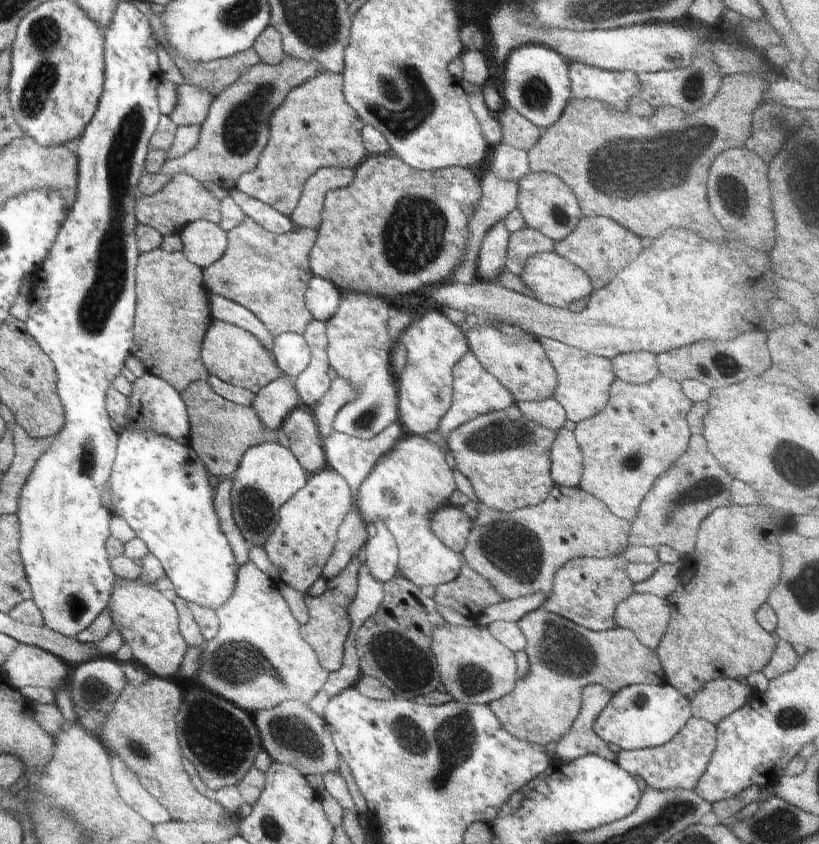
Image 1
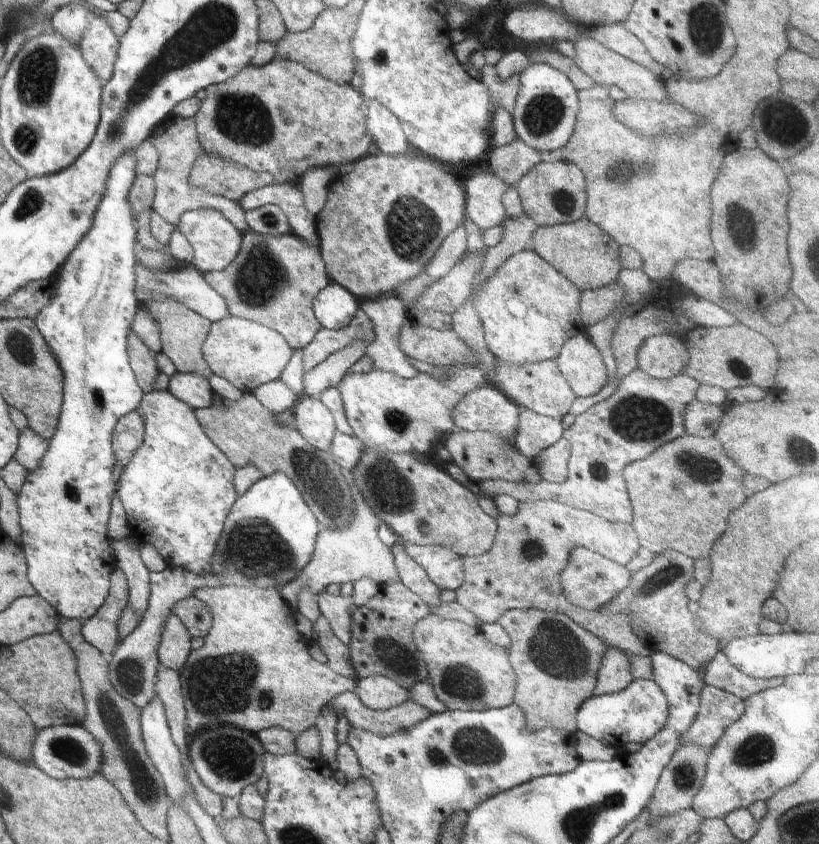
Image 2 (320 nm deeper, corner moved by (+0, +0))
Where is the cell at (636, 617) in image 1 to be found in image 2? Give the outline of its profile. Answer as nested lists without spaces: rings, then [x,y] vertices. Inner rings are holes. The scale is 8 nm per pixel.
[[[519,501],[519,510],[514,516],[500,516],[498,518],[497,535],[492,548],[477,557],[464,557],[464,582],[457,588],[457,601],[472,612],[482,623],[496,623],[506,611],[512,609],[537,608],[549,613],[560,613],[569,616],[578,626],[585,628],[590,634],[603,640],[608,647],[614,647],[624,653],[632,653],[639,657],[650,657],[654,647],[644,641],[643,637],[638,638],[634,630],[633,617],[625,614],[612,614],[610,612],[586,611],[583,608],[573,605],[566,600],[561,587],[561,572],[568,564],[569,556],[576,547],[584,547],[597,552],[619,565],[628,564],[640,544],[636,538],[636,532],[632,530],[632,525],[616,524],[608,522],[600,516],[584,509],[577,509],[558,501]]]

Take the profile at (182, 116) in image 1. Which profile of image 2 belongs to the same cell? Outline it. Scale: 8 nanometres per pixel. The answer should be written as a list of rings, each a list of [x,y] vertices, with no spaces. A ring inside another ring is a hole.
[[[276,56],[264,66],[246,65],[226,82],[206,88],[206,99],[193,119],[197,137],[206,155],[218,157],[236,167],[269,172],[274,183],[299,183],[309,168],[352,163],[368,155],[373,140],[366,126],[366,98],[351,84],[339,85],[303,64]]]

